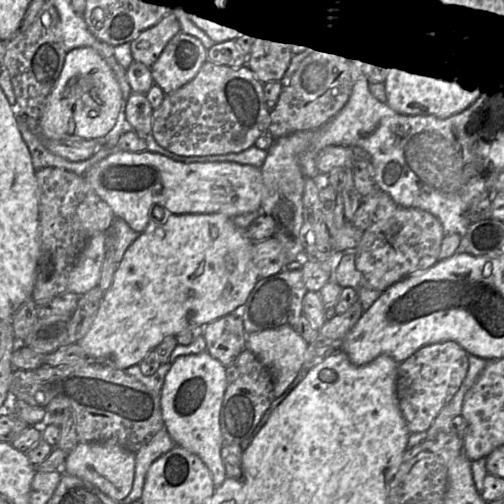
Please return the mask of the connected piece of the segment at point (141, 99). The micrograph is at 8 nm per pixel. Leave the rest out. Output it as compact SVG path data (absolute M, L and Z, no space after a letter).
M133 92L125 102L127 126L135 130L140 138L152 132L154 109L145 93Z

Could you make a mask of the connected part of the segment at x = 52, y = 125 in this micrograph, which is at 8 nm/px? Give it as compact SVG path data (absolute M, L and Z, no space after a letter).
M91 47L70 50L59 78L49 93L39 119L42 138L101 139L120 122L123 96L119 82L107 61Z

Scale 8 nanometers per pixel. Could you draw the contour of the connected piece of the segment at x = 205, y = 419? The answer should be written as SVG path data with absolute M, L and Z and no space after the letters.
M207 351L179 357L165 377L161 389L164 427L176 443L196 454L211 472L215 488L226 480L221 458L221 407L227 387L226 367Z

